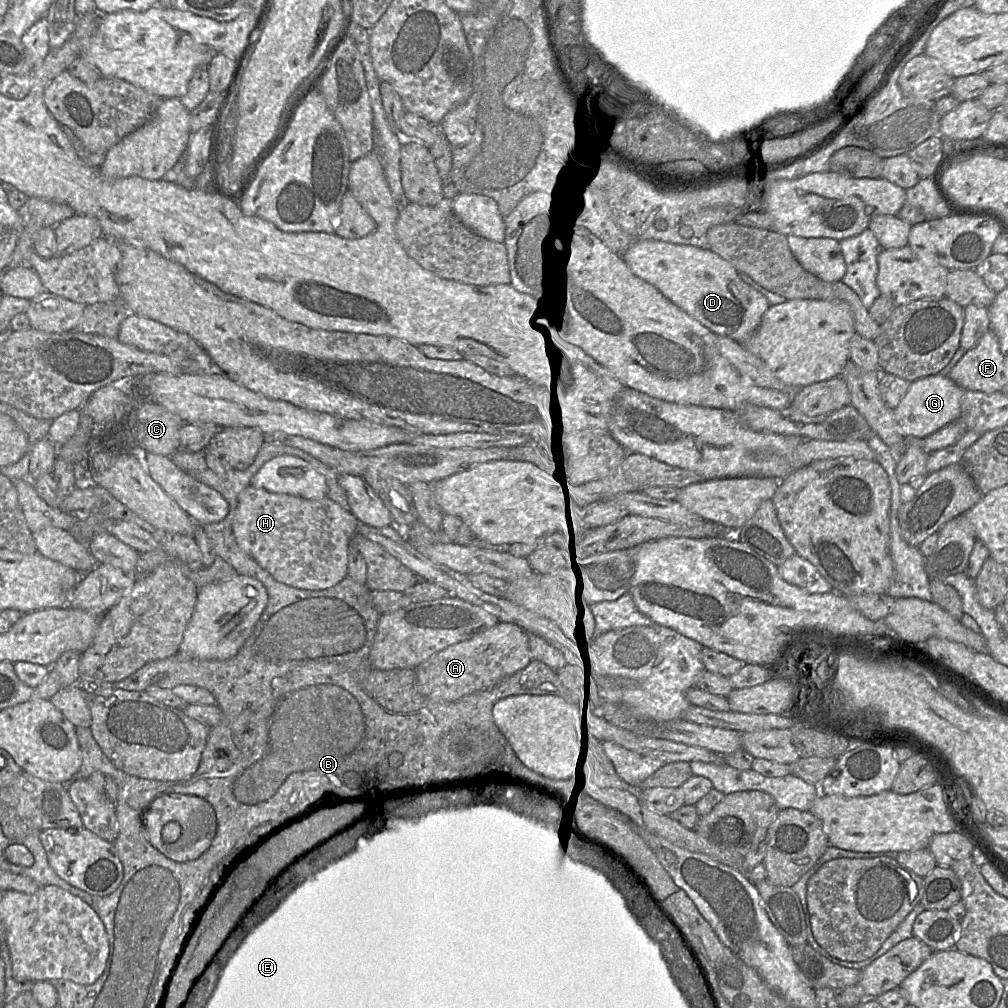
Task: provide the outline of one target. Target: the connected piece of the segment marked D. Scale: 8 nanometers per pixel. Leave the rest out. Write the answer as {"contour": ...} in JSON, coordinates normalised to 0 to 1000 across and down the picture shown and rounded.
{"contour":[[[651,238],[628,241],[616,254],[635,277],[648,283],[662,297],[711,333],[738,341],[753,324],[764,302],[739,281],[733,269],[704,247]]]}

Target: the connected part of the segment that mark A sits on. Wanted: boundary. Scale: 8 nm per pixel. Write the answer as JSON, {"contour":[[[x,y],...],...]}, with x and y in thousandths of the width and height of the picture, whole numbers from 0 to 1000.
{"contour":[[[495,617],[462,635],[440,643],[412,662],[417,687],[434,695],[447,696],[487,683],[526,657],[524,630],[513,619]]]}

